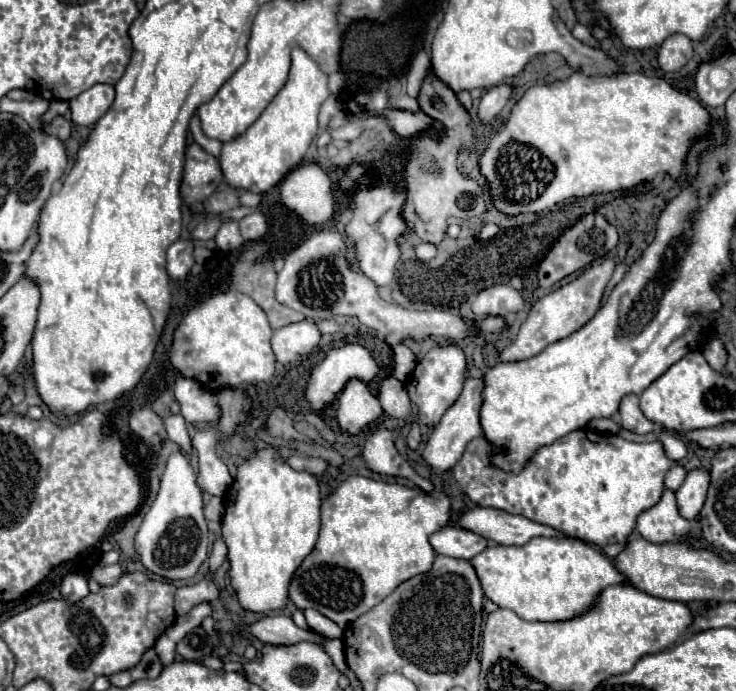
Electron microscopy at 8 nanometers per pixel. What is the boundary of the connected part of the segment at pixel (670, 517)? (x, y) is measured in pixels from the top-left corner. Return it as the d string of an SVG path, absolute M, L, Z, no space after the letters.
M665 490L661 500L639 514L637 518L637 532L653 542L653 544L663 544L663 542L677 542L687 534L697 534L699 536L699 524L693 520L685 520L679 516L677 502L675 502L675 492Z

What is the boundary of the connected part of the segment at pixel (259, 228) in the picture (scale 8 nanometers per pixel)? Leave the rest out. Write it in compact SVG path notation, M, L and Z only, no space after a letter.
M253 212L253 214L245 216L245 218L241 218L239 226L241 226L241 236L247 242L259 240L267 232L267 222L265 222L265 216L261 212Z

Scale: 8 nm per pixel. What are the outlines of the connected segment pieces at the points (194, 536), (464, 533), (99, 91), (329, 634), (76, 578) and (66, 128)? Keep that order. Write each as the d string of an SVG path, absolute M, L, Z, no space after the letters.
M171 454L161 476L159 494L135 534L135 552L149 572L167 580L187 580L193 578L205 562L207 544L209 532L203 518L203 496L197 486L197 474L185 454Z
M443 526L435 534L431 534L429 544L437 554L463 560L471 560L475 554L487 548L487 540L483 536L455 526Z
M95 84L83 94L69 100L71 106L71 122L75 126L91 126L95 124L113 104L115 88L109 84Z
M313 608L305 610L305 618L307 618L309 628L311 628L313 632L325 636L325 638L331 638L331 640L333 640L333 638L341 638L341 636L343 636L343 630L341 630L337 624L333 624L329 618L321 616L321 614L319 614L317 610L313 610Z
M69 574L63 578L61 582L61 598L69 600L69 602L79 602L81 598L85 598L89 594L87 588L87 578L81 574Z
M57 116L49 126L45 126L45 130L47 130L49 134L61 138L61 140L67 140L67 138L69 138L69 132L71 132L71 124L69 124L65 118Z

